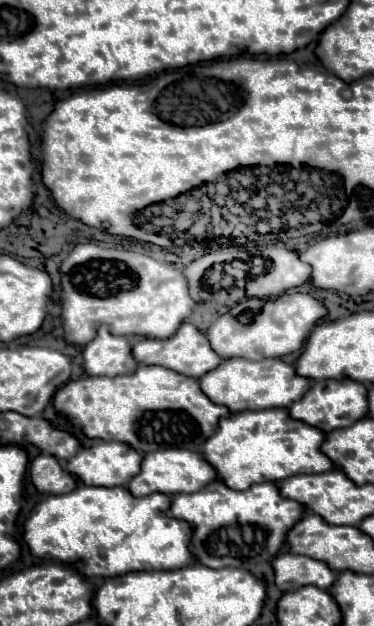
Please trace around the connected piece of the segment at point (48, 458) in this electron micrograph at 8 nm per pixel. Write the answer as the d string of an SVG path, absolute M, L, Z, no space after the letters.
M41 453L31 463L31 481L41 493L69 493L79 485L79 477L69 473L65 465L53 455Z

